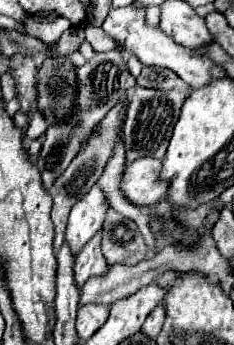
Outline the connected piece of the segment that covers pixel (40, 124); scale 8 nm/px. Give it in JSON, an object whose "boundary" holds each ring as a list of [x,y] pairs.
{"boundary":[[[36,110],[36,112],[32,114],[32,126],[30,126],[28,138],[30,138],[30,140],[40,138],[40,136],[46,132],[46,128],[48,128],[48,124],[46,124],[46,120],[44,120],[42,112],[40,112],[40,110]]]}

